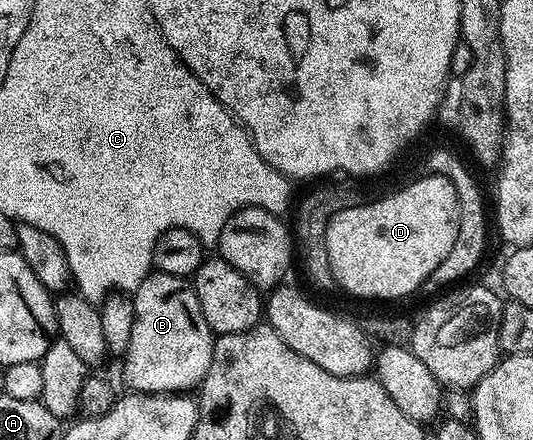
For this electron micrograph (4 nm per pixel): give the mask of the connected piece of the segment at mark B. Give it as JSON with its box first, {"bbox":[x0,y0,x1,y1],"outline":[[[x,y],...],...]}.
{"bbox":[121,271,216,395],"outline":[[[154,271],[133,290],[132,300],[134,322],[126,352],[121,358],[122,377],[130,384],[129,388],[136,393],[182,395],[190,391],[190,388],[193,390],[201,386],[204,375],[212,363],[216,337],[211,333],[208,323],[204,323],[204,315],[200,315],[200,303],[194,294],[193,284],[185,277]]]}

